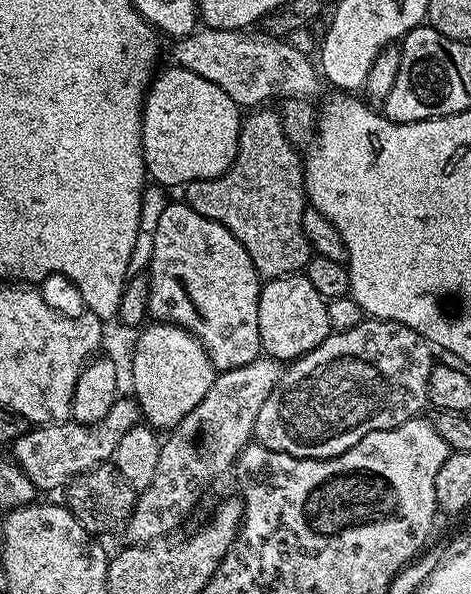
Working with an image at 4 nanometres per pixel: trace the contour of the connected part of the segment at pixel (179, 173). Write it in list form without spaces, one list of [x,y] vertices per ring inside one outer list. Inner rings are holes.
[[[170,65],[153,78],[152,86],[144,97],[144,113],[140,117],[140,144],[144,155],[147,178],[164,187],[183,188],[195,179],[216,179],[231,167],[242,126],[241,108],[216,84],[184,67]]]

